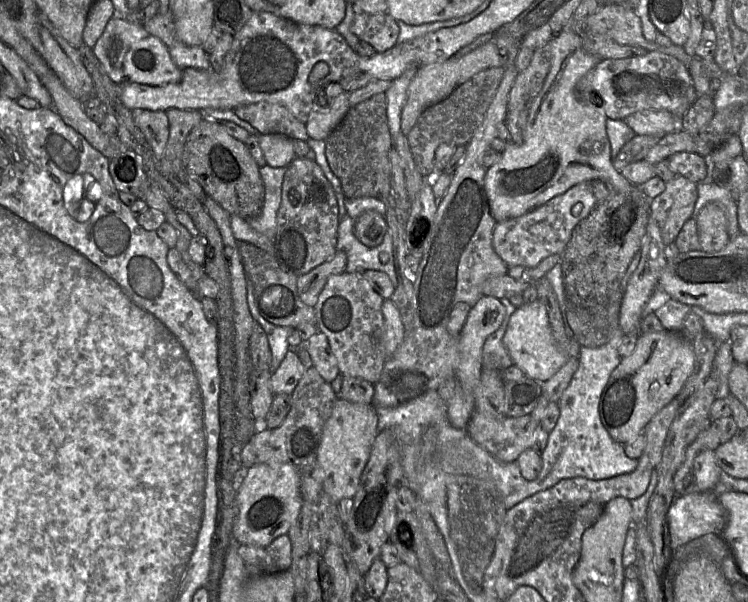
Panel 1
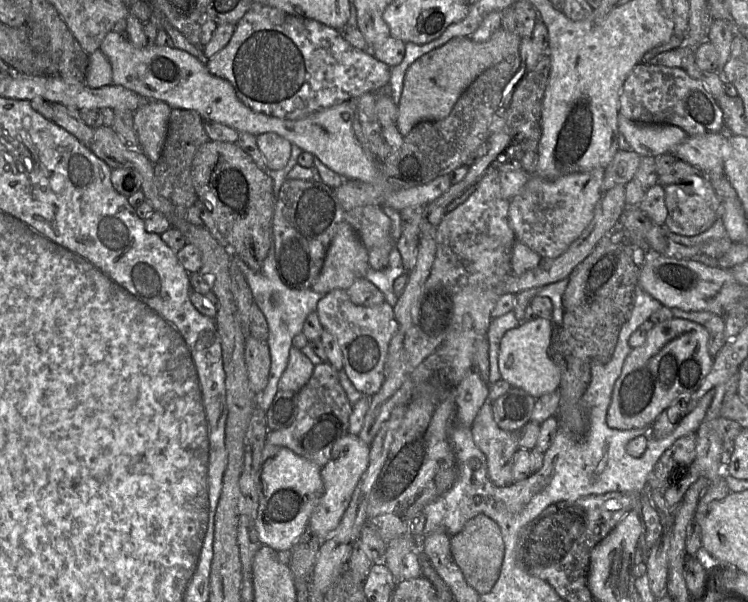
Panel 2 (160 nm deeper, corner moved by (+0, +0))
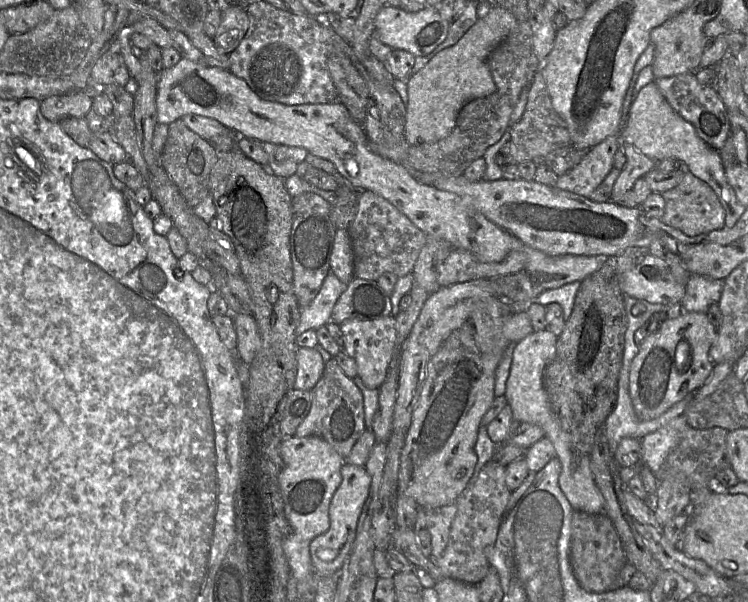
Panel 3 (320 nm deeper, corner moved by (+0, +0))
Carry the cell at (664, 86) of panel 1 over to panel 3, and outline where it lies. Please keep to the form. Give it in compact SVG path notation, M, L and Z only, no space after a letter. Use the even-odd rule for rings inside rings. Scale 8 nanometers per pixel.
M695 73L658 78L653 81L670 106L686 121L691 123L698 136L710 147L720 152L730 136L729 112L720 98L716 87L698 82Z

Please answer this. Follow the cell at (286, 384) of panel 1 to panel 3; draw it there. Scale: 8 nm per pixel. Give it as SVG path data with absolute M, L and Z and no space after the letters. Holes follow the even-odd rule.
M298 347L295 389L311 391L323 375L326 362L315 348Z

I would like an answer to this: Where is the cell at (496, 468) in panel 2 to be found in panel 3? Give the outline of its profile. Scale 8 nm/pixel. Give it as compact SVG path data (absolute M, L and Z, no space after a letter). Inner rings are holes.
M491 459L482 467L474 484L467 485L456 500L458 510L451 524L448 543L441 557L434 559L443 577L478 584L486 576L491 567L486 549L496 541L512 494L505 482L505 471L506 466Z

